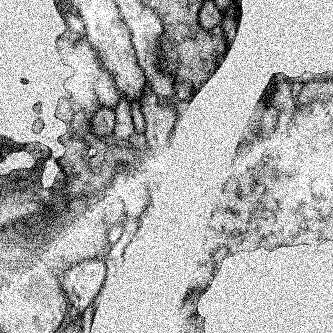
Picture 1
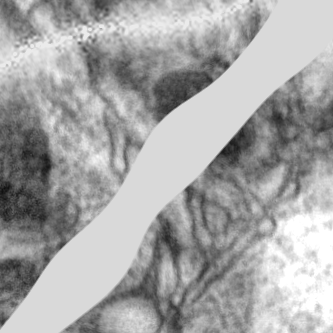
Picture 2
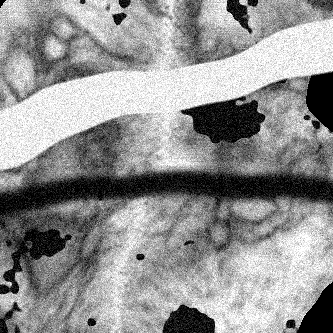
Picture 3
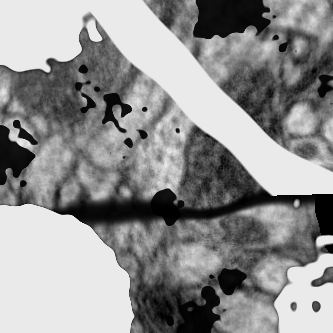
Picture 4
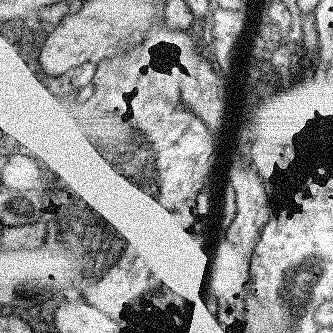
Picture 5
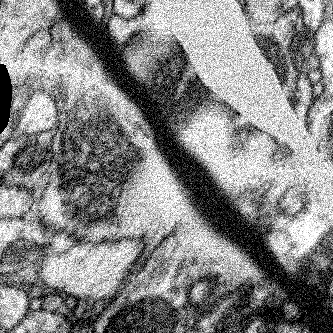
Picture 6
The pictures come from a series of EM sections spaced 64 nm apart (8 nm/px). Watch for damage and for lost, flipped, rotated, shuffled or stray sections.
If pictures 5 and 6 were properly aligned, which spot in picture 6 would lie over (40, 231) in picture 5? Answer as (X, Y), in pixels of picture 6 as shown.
(39, 186)

